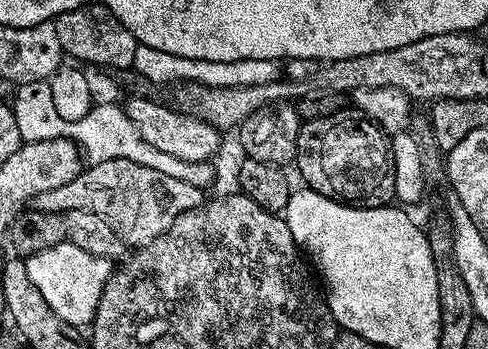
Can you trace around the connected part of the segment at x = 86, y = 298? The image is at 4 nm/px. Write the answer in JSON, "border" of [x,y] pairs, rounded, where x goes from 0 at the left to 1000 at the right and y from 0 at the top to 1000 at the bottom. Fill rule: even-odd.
{"border":[[[135,693],[117,705],[100,705],[100,716],[84,716],[84,728],[68,728],[53,736],[55,794],[90,865],[96,868],[100,888],[117,905],[121,917],[131,917],[135,928],[156,934],[184,931],[195,911],[195,888],[207,860],[207,842],[219,817],[219,799],[227,794],[232,756],[225,742],[199,736],[164,708]]]}

